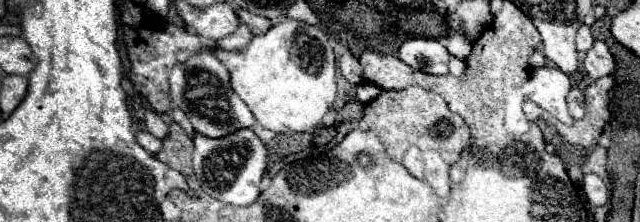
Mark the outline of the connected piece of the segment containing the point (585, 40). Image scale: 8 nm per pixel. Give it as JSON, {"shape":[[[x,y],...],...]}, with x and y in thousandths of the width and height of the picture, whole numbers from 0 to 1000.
{"shape":[[[909,108],[909,117],[903,126],[903,153],[900,153],[900,216],[903,216],[906,234],[919,234],[919,225],[925,216],[925,198],[928,198],[925,144],[922,144],[922,126],[919,126],[916,108]]]}

